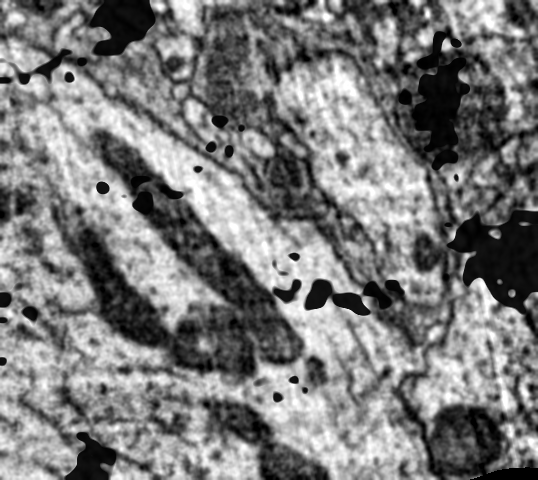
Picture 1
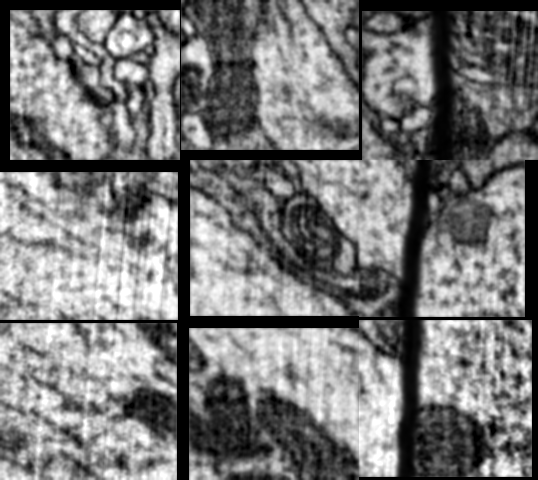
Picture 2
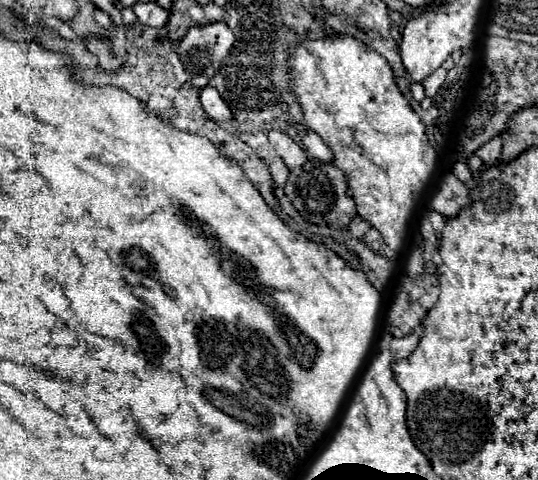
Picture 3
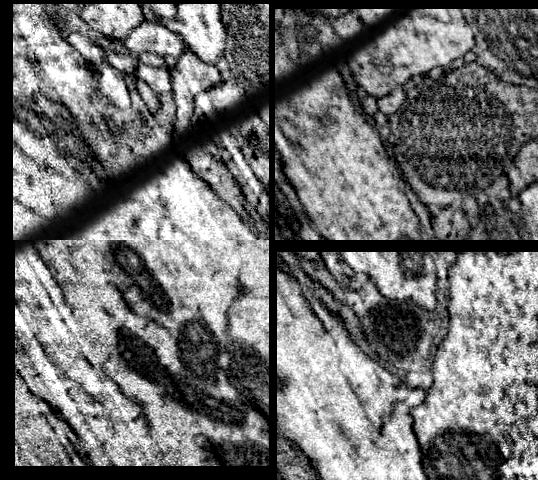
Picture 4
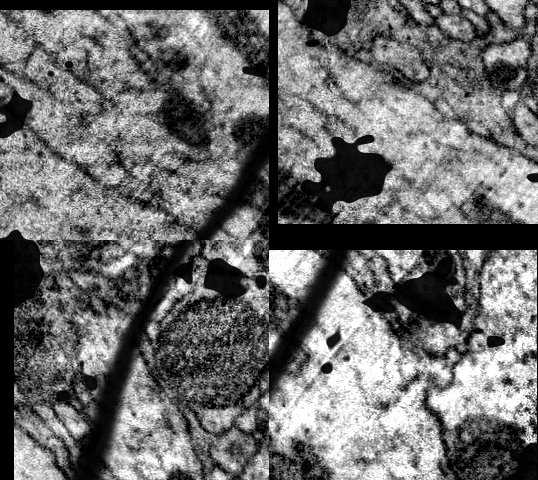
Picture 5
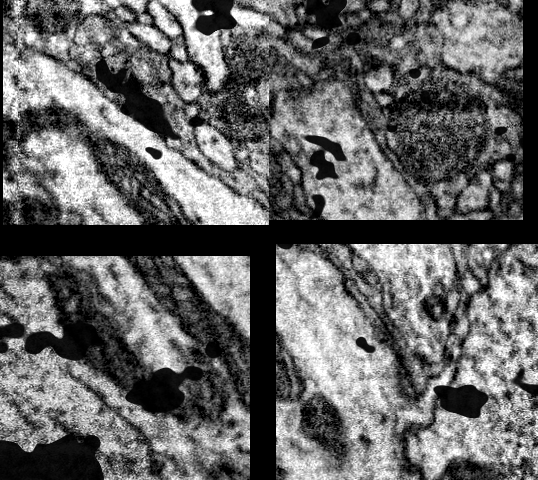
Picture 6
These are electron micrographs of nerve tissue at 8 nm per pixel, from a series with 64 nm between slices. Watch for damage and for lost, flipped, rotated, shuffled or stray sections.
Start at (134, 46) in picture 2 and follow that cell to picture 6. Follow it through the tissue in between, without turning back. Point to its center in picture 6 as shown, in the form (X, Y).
(164, 21)

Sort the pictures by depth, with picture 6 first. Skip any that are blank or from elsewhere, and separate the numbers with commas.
6, 1, 5, 3, 4, 2

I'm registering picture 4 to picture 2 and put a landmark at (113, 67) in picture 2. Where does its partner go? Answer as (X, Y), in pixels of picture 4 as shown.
(132, 69)

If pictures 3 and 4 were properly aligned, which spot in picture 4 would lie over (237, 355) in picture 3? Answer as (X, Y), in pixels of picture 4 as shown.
(219, 357)

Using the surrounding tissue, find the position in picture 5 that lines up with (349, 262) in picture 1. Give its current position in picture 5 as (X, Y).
(359, 275)

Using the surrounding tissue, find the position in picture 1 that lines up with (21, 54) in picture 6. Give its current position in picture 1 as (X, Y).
(11, 38)

